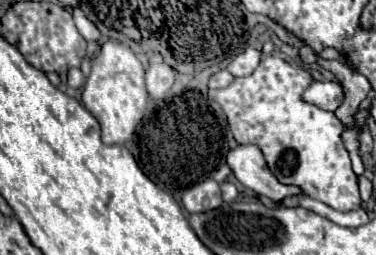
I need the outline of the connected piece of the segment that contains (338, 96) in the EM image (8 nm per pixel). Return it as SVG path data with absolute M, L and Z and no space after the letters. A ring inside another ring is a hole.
M312 82L304 92L304 100L322 110L336 112L336 108L344 102L344 90L338 82Z

